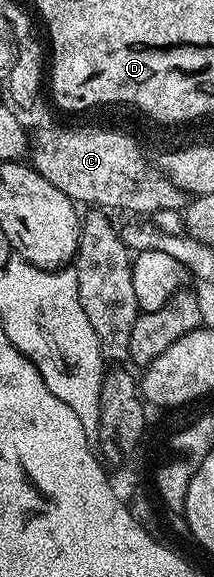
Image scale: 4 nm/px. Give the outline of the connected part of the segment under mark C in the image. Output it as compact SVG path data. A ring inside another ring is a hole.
M41 127L37 129L39 136L37 139L37 161L33 166L37 172L43 175L43 179L47 179L47 183L55 183L55 187L59 187L59 191L63 191L63 195L67 195L74 203L80 203L85 207L100 207L105 211L114 211L113 209L126 209L129 213L146 213L146 215L152 215L159 211L161 208L173 208L177 210L184 210L185 206L189 204L191 197L190 194L173 189L171 185L163 177L158 176L157 172L153 169L149 169L148 165L145 165L145 161L141 160L141 155L134 149L133 142L128 141L123 136L118 136L115 133L101 133L101 132L54 132L49 131L47 128Z

